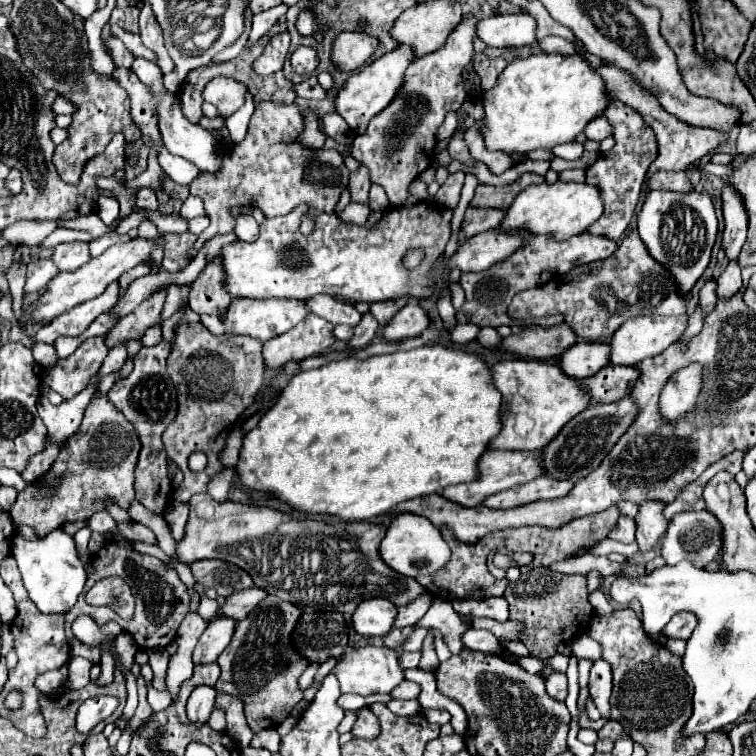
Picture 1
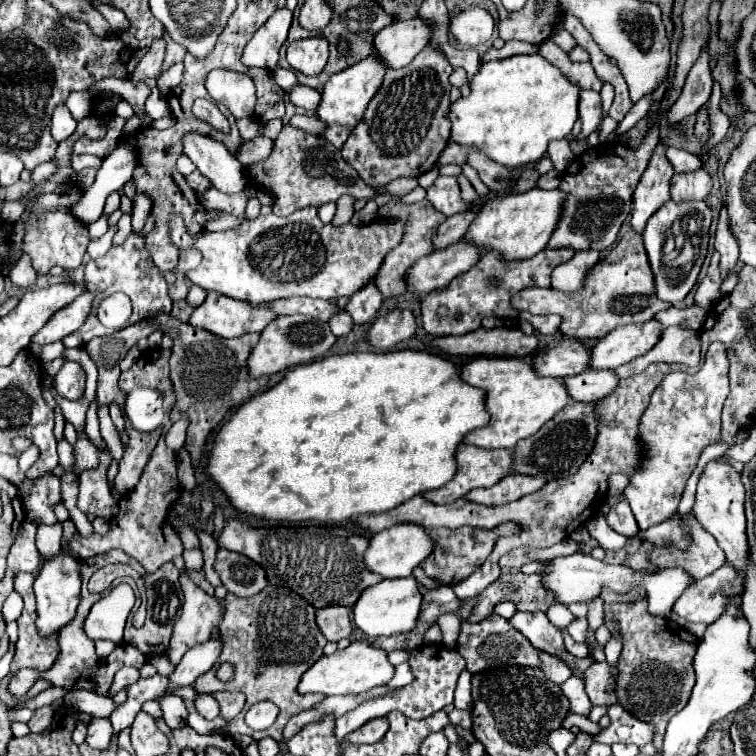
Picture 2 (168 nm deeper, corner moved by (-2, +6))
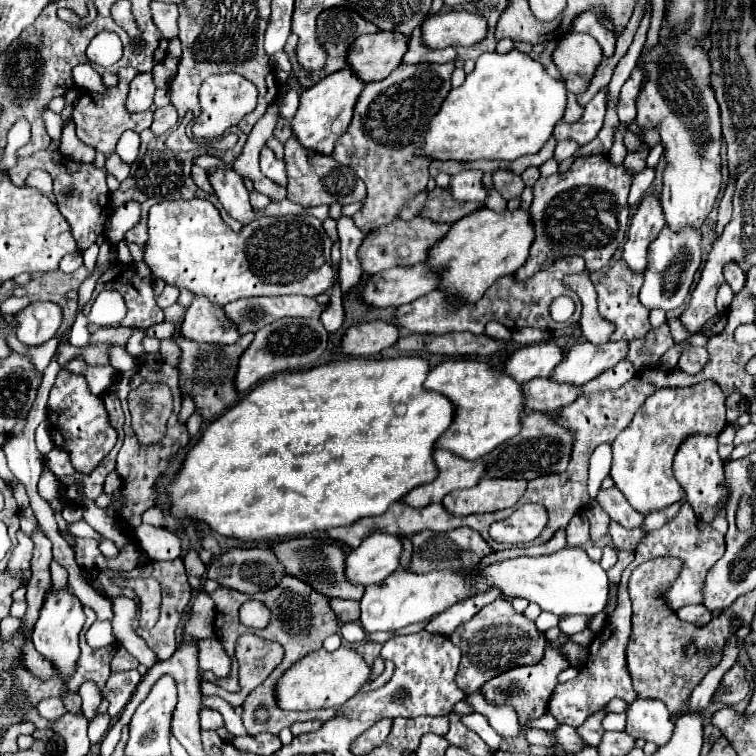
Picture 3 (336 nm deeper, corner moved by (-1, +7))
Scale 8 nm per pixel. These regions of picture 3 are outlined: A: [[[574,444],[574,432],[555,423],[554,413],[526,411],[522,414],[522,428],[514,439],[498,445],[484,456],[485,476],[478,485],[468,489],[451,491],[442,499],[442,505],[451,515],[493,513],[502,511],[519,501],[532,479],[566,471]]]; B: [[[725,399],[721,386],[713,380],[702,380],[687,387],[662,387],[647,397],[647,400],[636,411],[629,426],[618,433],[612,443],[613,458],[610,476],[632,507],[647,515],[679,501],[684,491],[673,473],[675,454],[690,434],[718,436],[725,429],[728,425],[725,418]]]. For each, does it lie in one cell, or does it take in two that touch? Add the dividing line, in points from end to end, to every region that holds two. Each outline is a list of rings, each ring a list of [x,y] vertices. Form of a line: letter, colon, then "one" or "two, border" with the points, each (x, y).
A: two, border (485, 477), (507, 477), (528, 481)
B: one

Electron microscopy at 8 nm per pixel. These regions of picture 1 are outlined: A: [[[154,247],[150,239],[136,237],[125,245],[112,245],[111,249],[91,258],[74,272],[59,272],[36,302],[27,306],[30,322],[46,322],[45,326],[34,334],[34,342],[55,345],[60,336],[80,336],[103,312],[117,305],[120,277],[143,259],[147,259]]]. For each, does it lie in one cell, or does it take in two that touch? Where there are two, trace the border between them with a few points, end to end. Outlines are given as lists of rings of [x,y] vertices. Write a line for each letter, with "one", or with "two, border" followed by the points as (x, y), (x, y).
A: two, border (117, 281), (113, 281), (97, 296), (83, 301), (68, 312), (62, 313), (46, 323)

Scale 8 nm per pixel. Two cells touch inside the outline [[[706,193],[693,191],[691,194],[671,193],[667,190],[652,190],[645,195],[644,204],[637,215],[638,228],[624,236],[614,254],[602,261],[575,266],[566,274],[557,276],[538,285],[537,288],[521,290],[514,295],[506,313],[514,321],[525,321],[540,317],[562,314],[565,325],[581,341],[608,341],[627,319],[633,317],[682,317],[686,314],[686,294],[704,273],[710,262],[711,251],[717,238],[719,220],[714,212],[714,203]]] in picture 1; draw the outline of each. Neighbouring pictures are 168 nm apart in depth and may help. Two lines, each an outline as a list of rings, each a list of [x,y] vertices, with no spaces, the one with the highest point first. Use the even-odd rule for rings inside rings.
[[[652,190],[645,195],[642,210],[637,215],[637,231],[645,249],[671,274],[678,297],[684,297],[692,290],[710,262],[719,224],[712,201],[708,194],[696,191],[680,194]]]
[[[632,230],[609,258],[577,265],[566,274],[554,275],[546,284],[517,292],[506,313],[514,321],[523,322],[562,314],[563,323],[570,326],[578,340],[594,343],[608,341],[619,326],[633,317],[682,317],[687,312],[685,298],[678,297],[671,274],[645,248],[638,231]]]

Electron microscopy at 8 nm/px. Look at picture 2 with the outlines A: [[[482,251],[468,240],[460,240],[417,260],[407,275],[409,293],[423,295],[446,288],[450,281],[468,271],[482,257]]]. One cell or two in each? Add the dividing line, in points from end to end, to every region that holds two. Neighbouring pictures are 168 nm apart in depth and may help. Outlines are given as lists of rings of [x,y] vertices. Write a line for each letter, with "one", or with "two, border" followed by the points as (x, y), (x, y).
A: one

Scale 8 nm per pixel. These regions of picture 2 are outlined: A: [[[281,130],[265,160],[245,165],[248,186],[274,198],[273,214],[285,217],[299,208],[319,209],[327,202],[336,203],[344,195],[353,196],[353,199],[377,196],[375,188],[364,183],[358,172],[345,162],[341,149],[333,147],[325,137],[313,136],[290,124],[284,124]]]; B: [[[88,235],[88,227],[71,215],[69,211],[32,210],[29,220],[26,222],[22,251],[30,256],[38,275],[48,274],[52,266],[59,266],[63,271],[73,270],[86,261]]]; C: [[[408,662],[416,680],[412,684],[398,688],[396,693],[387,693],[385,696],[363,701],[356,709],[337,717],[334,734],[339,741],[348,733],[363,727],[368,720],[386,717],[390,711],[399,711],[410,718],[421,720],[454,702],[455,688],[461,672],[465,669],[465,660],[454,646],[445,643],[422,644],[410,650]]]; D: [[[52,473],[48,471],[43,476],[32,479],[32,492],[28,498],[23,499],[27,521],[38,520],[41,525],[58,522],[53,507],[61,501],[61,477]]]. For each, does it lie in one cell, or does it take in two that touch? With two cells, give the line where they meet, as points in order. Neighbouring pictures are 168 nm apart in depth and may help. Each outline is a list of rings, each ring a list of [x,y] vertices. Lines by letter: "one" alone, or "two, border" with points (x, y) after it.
A: one
B: one
C: one
D: one

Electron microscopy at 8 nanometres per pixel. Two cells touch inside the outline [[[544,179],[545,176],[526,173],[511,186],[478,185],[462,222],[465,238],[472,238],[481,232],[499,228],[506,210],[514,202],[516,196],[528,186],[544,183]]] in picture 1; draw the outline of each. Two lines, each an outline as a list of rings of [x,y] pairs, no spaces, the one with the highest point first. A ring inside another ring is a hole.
[[[526,173],[521,176],[517,182],[511,186],[492,187],[487,185],[478,185],[470,205],[475,209],[504,209],[514,202],[516,196],[528,186],[545,182],[545,176]]]
[[[472,205],[467,208],[462,222],[462,232],[466,239],[499,228],[506,212],[504,209],[475,209]]]

